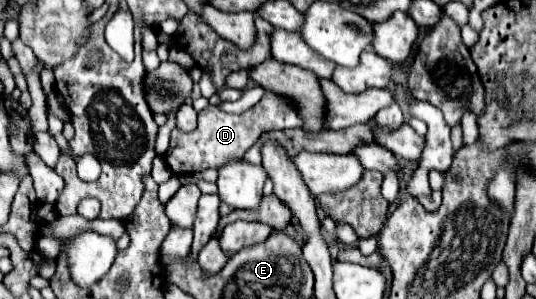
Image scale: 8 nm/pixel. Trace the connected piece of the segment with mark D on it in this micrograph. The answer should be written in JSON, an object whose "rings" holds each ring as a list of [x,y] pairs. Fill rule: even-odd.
{"rings":[[[265,90],[265,96],[247,112],[243,114],[227,114],[223,110],[211,110],[207,106],[203,112],[199,112],[199,124],[193,132],[171,132],[171,144],[165,154],[165,164],[173,174],[197,174],[207,168],[219,168],[223,162],[231,162],[231,158],[243,158],[243,154],[257,142],[257,138],[263,132],[269,130],[285,130],[285,128],[301,128],[303,122],[297,116],[295,106],[273,94],[271,90]]]}

